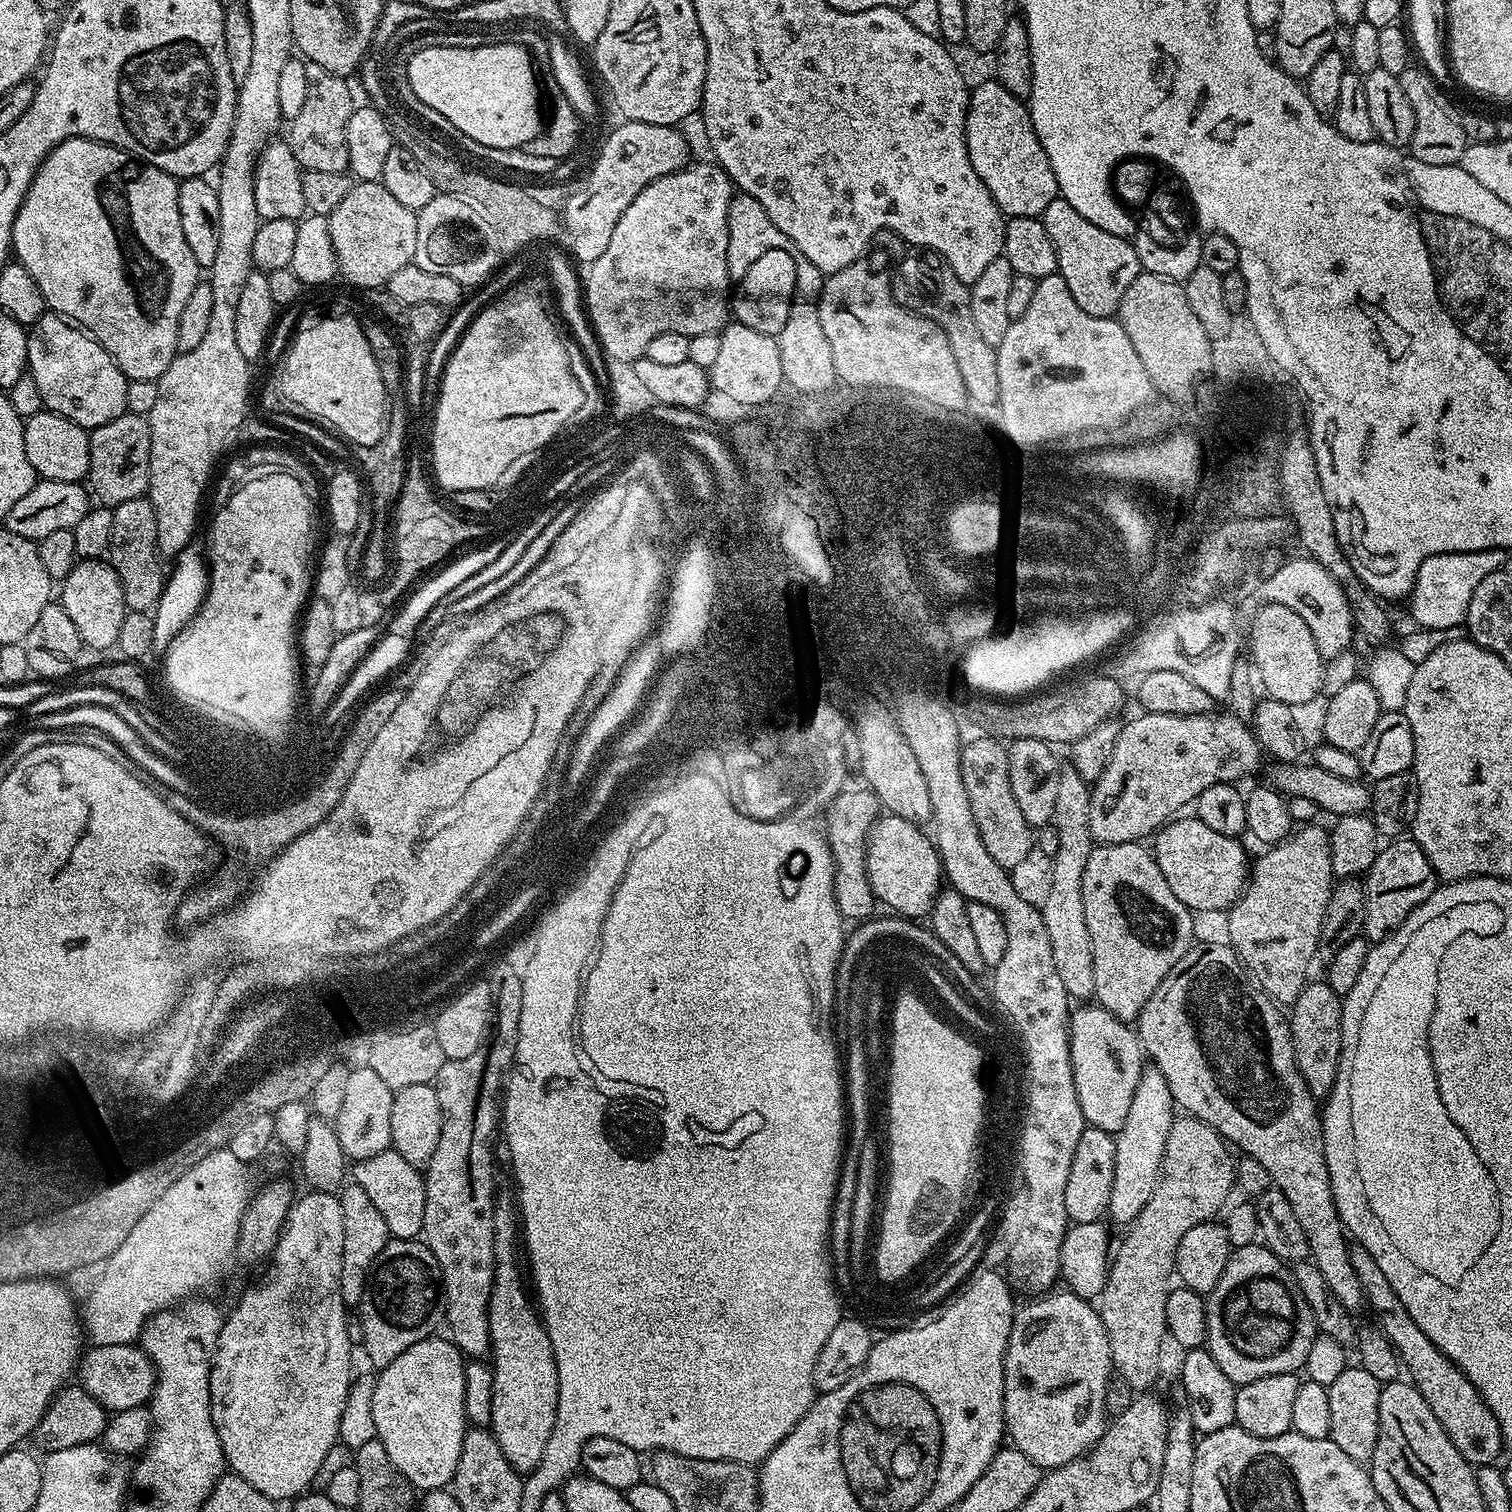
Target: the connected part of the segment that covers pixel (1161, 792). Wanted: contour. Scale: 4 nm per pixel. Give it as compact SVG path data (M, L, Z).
M1153 712L1139 715L1121 727L1118 742L1114 742L1114 754L1110 754L1110 762L1106 762L1106 770L1102 770L1090 788L1089 832L1097 845L1143 841L1143 836L1151 837L1173 817L1183 813L1187 809L1184 807L1195 802L1202 790L1210 790L1215 784L1240 782L1243 776L1252 776L1260 768L1262 749L1256 733L1234 715L1175 716Z

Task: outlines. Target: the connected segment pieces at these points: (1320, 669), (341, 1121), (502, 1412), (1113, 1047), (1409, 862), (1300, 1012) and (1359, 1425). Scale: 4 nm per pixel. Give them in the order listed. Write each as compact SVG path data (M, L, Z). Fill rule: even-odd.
M1263 603L1254 613L1247 629L1246 648L1255 675L1269 697L1283 704L1301 706L1315 698L1326 684L1326 661L1316 645L1310 626L1292 608Z
M356 1066L351 1069L341 1110L334 1119L338 1143L349 1161L374 1158L374 1154L382 1154L392 1148L390 1110L393 1095L394 1090L386 1086L386 1082L382 1082L382 1078L378 1078L372 1068Z
M504 1192L495 1197L494 1210L494 1286L490 1294L488 1321L490 1322L490 1342L492 1350L490 1363L494 1374L494 1398L492 1399L492 1437L502 1446L502 1454L510 1466L521 1474L531 1474L542 1462L542 1454L546 1454L546 1442L550 1442L550 1434L558 1426L556 1414L560 1409L560 1383L558 1382L558 1366L554 1362L554 1346L550 1346L548 1331L544 1329L541 1313L528 1301L524 1293L524 1280L520 1277L520 1268L516 1265L516 1242L518 1246L518 1208L514 1196Z
M1080 1006L1071 1013L1068 1022L1074 1090L1078 1094L1078 1106L1082 1106L1085 1121L1098 1130L1117 1133L1130 1114L1130 1102L1134 1102L1134 1092L1140 1081L1142 1063L1136 1056L1115 1056L1112 1052L1141 1051L1137 1033L1132 1032L1125 1021L1114 1018L1099 1006Z
M1396 838L1385 843L1374 858L1374 866L1366 874L1363 881L1365 892L1365 922L1363 935L1369 941L1379 942L1402 926L1406 918L1438 886L1438 877L1430 866L1430 858L1426 858L1424 851L1411 838Z
M1327 982L1305 984L1302 994L1290 1006L1290 1027L1294 1058L1310 1094L1327 1098L1336 1081L1342 1050L1342 997Z
M1349 1366L1338 1374L1338 1379L1327 1385L1330 1394L1330 1434L1328 1439L1339 1446L1345 1454L1350 1454L1354 1462L1367 1465L1374 1454L1374 1446L1378 1446L1378 1398L1380 1397L1381 1385L1378 1378L1373 1378L1365 1368Z

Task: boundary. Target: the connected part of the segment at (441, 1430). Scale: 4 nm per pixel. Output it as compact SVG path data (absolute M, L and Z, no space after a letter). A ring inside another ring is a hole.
M433 1334L428 1339L410 1346L410 1350L398 1354L394 1362L379 1369L374 1386L375 1439L380 1440L382 1446L386 1446L390 1462L398 1466L398 1470L416 1490L443 1489L451 1485L458 1458L462 1454L462 1442L466 1431L466 1357L451 1339L439 1340L438 1337L439 1335Z

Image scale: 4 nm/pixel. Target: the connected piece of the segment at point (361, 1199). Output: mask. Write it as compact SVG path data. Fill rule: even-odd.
M354 1182L343 1185L339 1193L342 1206L342 1230L344 1231L344 1249L342 1250L342 1278L340 1289L342 1290L342 1302L345 1309L359 1309L362 1302L362 1294L368 1285L368 1273L372 1271L374 1258L382 1254L382 1246L389 1242L388 1227L382 1219L382 1214L375 1208L374 1202L366 1195L366 1190Z

